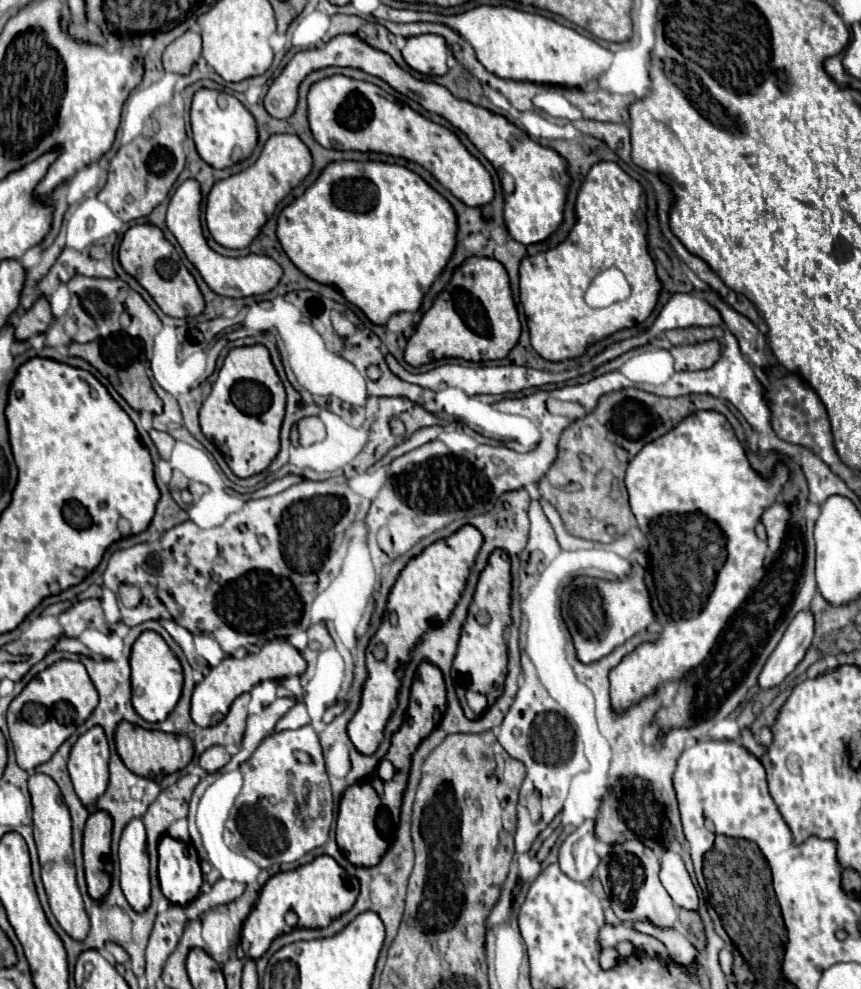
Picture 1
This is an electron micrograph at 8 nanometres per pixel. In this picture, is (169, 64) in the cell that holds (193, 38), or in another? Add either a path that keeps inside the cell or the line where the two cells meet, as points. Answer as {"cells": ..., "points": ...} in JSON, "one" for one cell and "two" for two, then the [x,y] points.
{"cells":"one","points":[[182,55]]}

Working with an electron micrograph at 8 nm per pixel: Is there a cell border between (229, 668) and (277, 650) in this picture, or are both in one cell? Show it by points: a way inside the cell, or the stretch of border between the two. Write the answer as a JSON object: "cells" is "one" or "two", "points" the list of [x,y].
{"cells":"one","points":[[260,657]]}

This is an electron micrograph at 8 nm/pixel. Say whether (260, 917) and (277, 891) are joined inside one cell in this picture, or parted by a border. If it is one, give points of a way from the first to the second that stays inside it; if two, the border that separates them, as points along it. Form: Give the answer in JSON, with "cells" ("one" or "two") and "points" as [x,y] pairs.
{"cells":"one","points":[[264,911]]}

